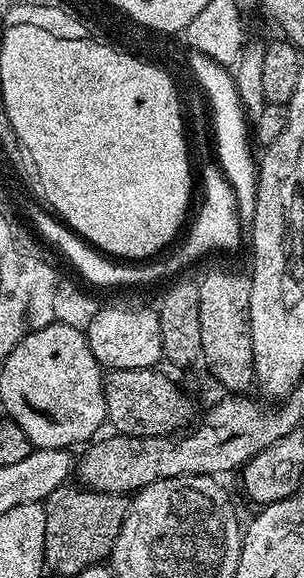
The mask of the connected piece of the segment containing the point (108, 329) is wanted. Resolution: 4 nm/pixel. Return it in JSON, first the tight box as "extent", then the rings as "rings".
{"extent":[84,306,163,371],"rings":[[[99,306],[91,324],[84,330],[92,357],[98,366],[115,371],[116,369],[157,368],[163,362],[162,342],[160,341],[160,321],[157,310],[146,307],[106,307]]]}

